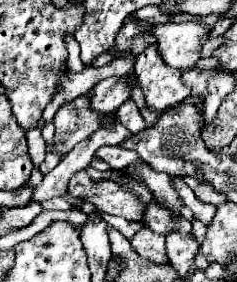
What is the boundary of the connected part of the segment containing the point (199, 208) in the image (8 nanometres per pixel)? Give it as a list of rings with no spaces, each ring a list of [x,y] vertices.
[[[176,177],[176,181],[174,181],[172,185],[174,185],[174,189],[178,191],[178,195],[182,197],[184,205],[194,213],[194,219],[204,221],[204,223],[210,223],[210,221],[212,221],[212,217],[214,217],[214,213],[216,213],[216,205],[206,205],[206,203],[198,201],[196,195],[192,193],[192,189],[186,187],[180,177]]]

